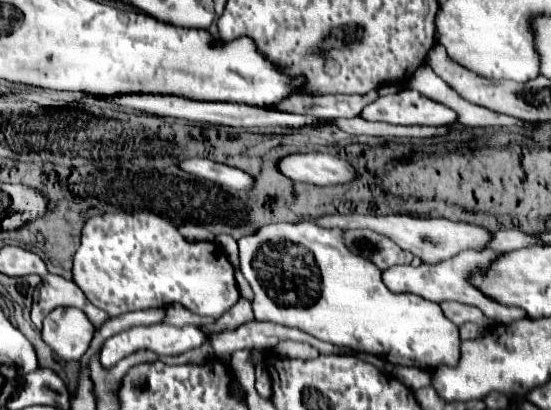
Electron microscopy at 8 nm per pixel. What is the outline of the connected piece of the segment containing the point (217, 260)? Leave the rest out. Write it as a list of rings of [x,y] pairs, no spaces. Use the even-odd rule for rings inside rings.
[[[106,212],[92,216],[82,228],[82,242],[73,258],[72,280],[89,302],[116,316],[182,304],[204,318],[220,318],[240,298],[234,268],[216,242],[186,242],[174,224],[152,212]],[[114,272],[114,280],[100,280],[102,274]],[[116,286],[116,310],[114,310]]]

